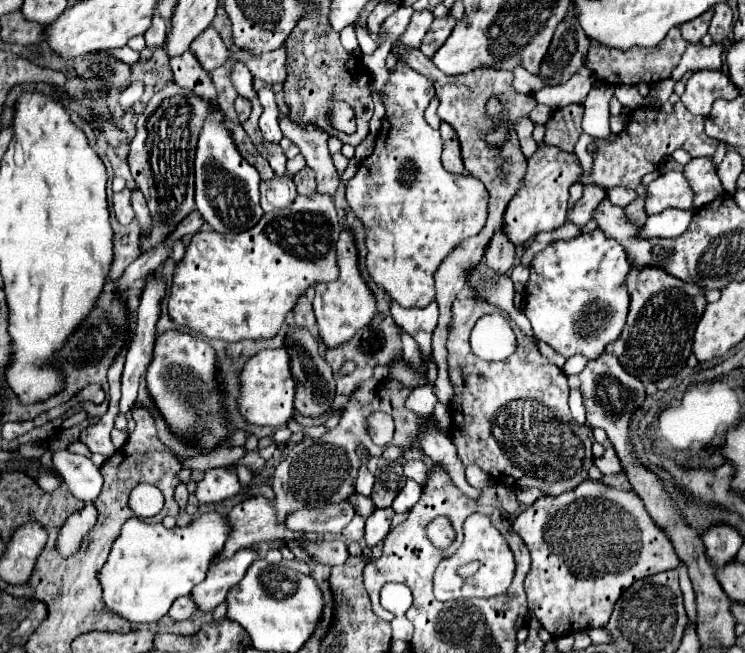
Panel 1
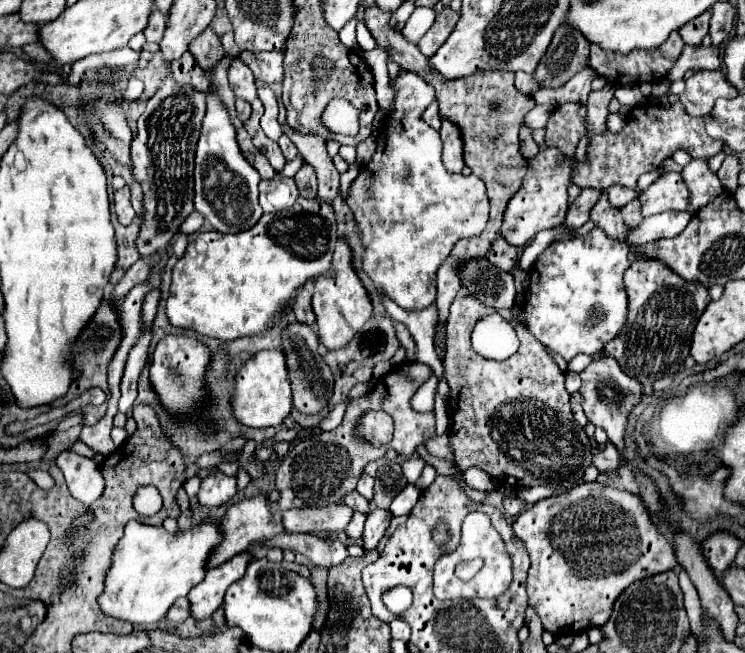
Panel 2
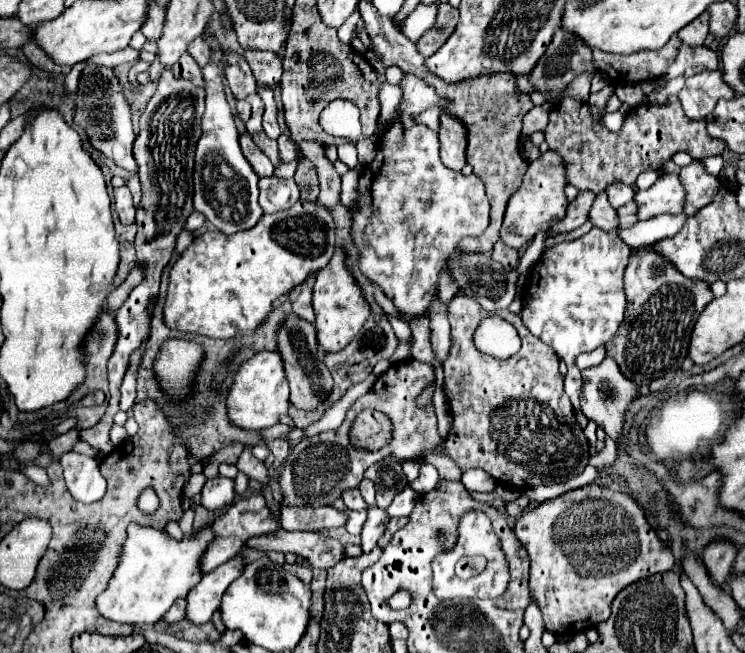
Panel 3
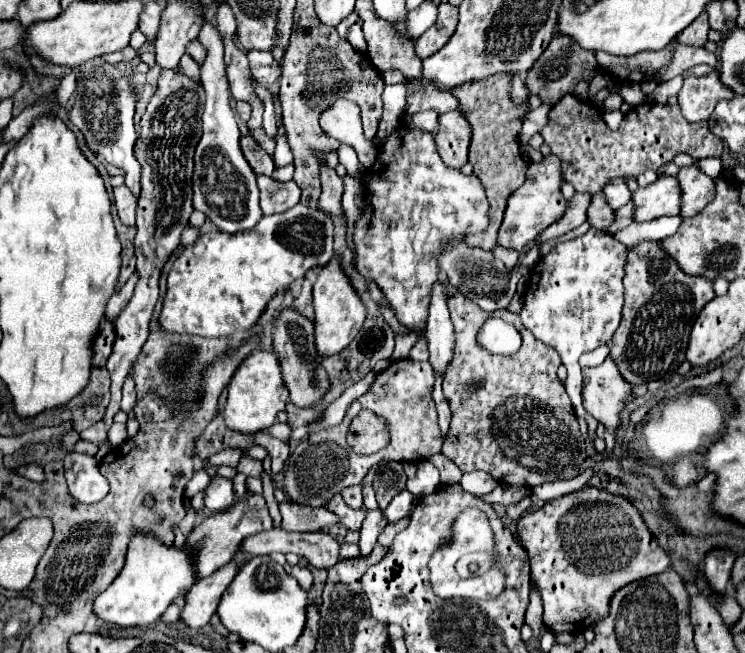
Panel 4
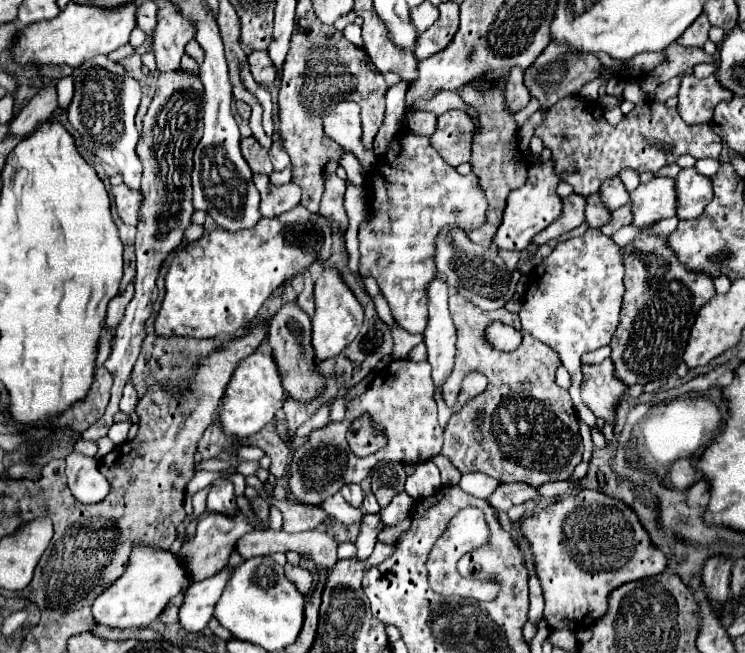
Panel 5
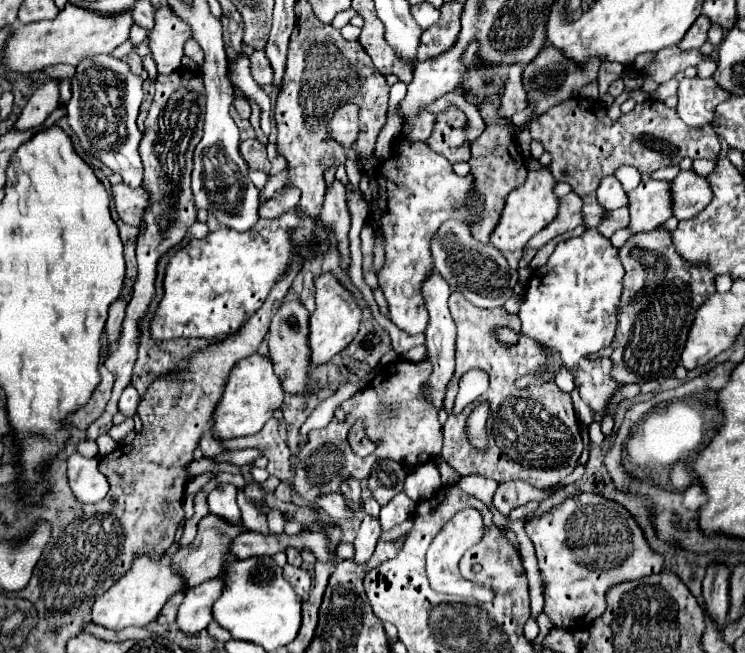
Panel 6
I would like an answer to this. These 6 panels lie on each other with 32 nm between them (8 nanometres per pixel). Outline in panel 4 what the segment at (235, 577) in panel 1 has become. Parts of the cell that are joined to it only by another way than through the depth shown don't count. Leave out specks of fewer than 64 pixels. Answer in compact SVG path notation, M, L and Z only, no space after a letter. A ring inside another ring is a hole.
M230 560L230 564L224 564L224 568L218 568L212 576L206 576L204 580L198 580L188 594L186 594L186 606L182 610L182 620L192 628L202 628L210 622L210 616L216 612L216 604L220 602L220 596L224 594L224 588L232 582L232 576L238 572L238 564Z

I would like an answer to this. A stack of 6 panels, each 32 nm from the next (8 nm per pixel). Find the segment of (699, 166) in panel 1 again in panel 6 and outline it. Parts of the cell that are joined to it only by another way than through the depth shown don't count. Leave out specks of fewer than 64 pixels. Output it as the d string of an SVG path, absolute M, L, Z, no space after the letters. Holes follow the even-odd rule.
M680 170L680 174L672 180L672 196L674 216L678 220L688 220L706 208L712 200L712 188L708 188L708 180L698 176L694 170Z

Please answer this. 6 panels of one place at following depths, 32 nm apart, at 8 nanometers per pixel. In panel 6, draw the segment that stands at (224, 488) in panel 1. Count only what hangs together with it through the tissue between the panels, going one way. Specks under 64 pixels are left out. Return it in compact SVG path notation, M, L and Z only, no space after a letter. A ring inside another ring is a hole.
M218 484L208 494L208 508L212 514L226 520L240 520L240 510L236 504L236 488L232 484Z

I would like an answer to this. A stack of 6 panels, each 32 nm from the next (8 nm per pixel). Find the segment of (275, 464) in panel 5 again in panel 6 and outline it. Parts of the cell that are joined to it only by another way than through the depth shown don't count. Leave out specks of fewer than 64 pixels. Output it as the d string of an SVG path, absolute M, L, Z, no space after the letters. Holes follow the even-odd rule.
M276 418L266 422L266 426L254 436L234 438L234 440L224 442L224 448L228 448L228 450L258 448L270 460L270 464L268 464L268 472L270 474L274 474L280 480L288 480L292 476L290 448L288 448L288 444L284 442L284 438L278 432L278 420Z

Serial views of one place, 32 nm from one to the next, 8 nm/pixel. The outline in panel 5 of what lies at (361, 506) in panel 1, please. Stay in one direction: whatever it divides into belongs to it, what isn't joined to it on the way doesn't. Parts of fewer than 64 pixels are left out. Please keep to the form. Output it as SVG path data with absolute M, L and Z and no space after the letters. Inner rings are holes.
M352 484L352 486L344 486L344 500L350 504L350 506L354 506L354 508L360 508L362 506L362 498L364 498L364 494L362 494L362 488L356 484Z

